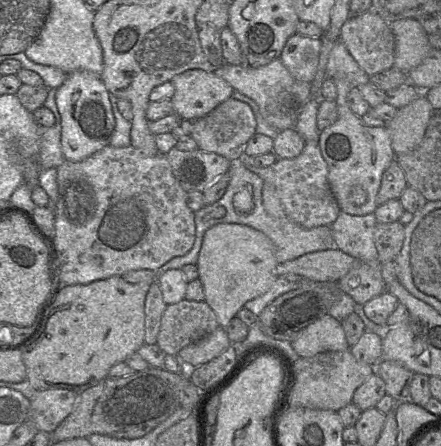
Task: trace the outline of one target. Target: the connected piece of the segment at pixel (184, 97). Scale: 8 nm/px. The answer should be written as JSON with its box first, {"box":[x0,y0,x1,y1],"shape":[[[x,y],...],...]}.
{"box":[170,69,234,120],"shape":[[[189,69],[171,80],[175,91],[170,101],[182,119],[197,120],[230,98],[234,89],[215,72]]]}

